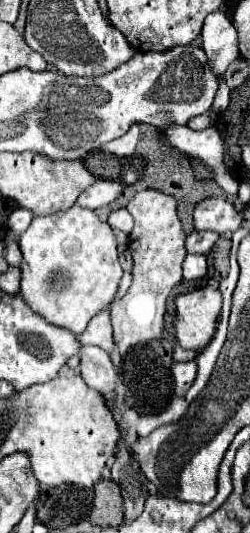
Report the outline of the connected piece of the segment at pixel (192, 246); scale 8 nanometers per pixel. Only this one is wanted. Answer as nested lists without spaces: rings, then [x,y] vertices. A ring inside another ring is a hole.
[[[186,238],[188,254],[208,254],[218,238]]]

